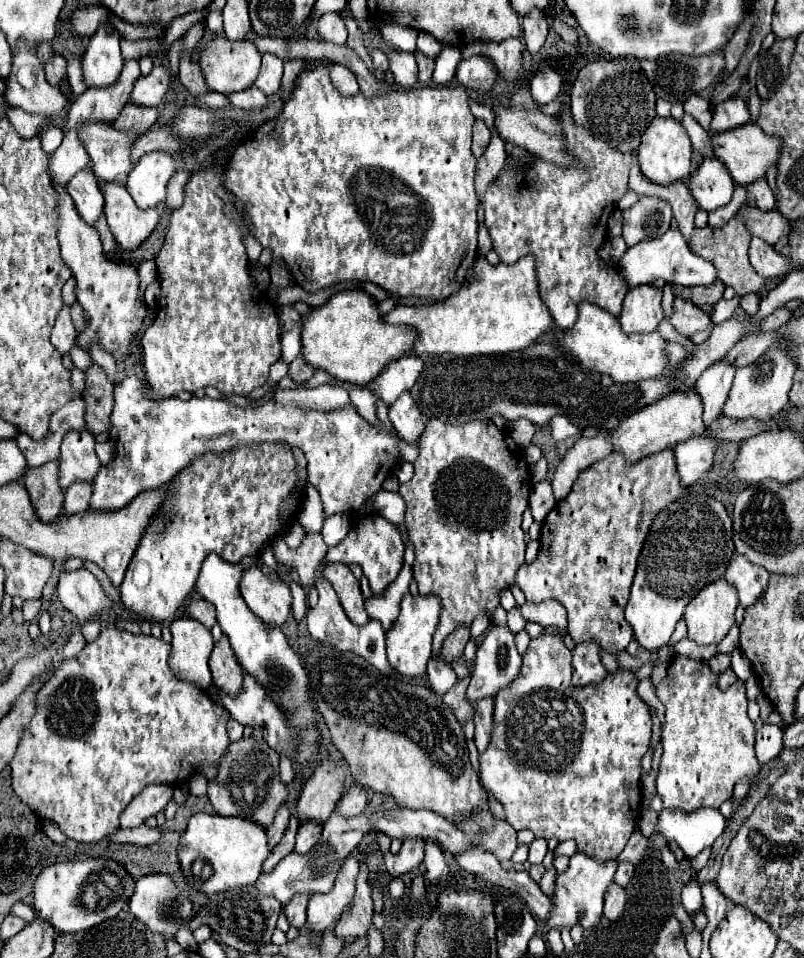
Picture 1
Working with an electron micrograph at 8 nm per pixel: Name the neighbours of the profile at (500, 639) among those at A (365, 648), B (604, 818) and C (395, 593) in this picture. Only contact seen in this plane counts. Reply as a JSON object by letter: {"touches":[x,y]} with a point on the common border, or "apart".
{"A":"apart","B":{"touches":[513,680]},"C":"apart"}

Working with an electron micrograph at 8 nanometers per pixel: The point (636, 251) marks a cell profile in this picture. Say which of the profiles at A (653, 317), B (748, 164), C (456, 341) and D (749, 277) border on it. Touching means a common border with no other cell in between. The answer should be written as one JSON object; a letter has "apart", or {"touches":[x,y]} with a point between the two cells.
{"A":{"touches":[640,285]},"B":"apart","C":"apart","D":{"touches":[704,259]}}

